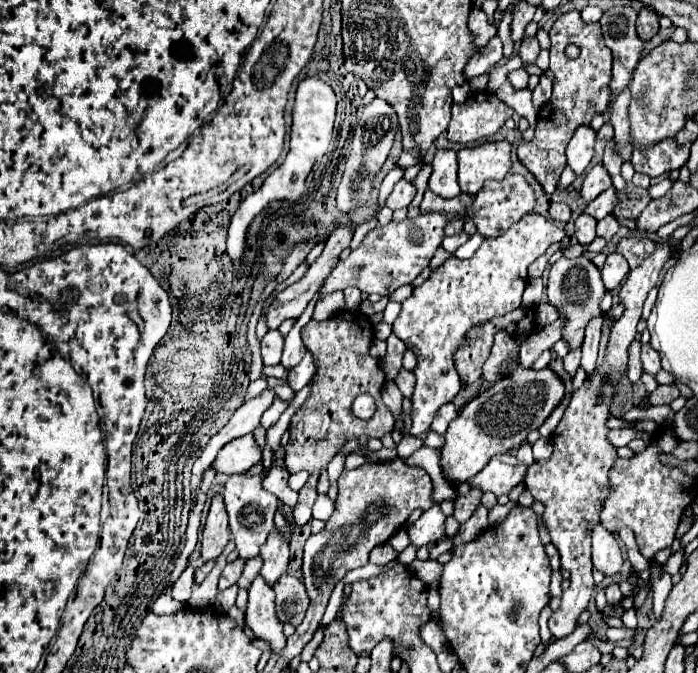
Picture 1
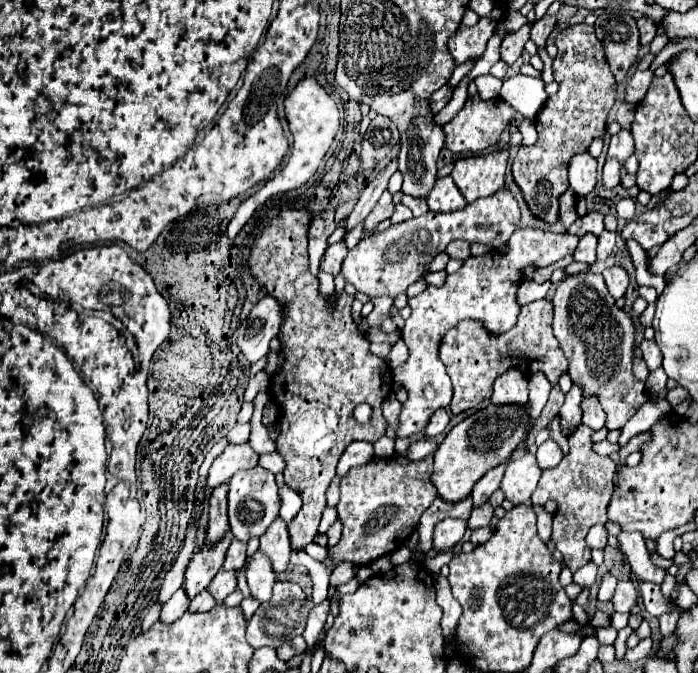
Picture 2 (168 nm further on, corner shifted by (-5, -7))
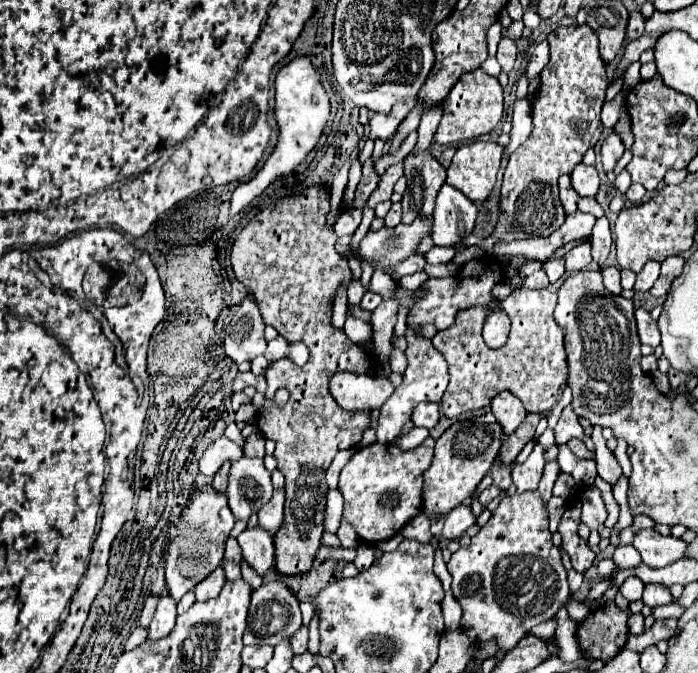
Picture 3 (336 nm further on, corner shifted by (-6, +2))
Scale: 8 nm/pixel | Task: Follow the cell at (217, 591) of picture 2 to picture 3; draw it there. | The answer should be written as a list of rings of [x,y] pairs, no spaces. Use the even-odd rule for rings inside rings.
[[[217,567],[207,579],[203,579],[201,583],[195,585],[193,593],[195,593],[195,601],[207,601],[213,599],[221,593],[221,585],[225,585],[225,573],[221,567]]]

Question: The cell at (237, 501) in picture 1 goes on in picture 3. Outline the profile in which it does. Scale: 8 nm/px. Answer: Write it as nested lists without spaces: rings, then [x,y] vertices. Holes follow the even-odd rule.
[[[241,457],[231,465],[227,499],[235,519],[247,521],[251,513],[257,513],[261,505],[269,501],[273,493],[271,475],[259,457]]]

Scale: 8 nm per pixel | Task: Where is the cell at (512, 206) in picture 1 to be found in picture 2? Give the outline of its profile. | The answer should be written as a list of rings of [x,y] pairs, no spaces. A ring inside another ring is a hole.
[[[506,188],[468,204],[464,210],[428,212],[420,218],[410,218],[406,222],[392,224],[388,230],[364,238],[344,258],[342,276],[358,292],[368,294],[370,298],[378,296],[396,298],[398,294],[404,294],[410,284],[414,284],[424,276],[434,256],[444,252],[452,240],[460,238],[466,242],[484,244],[490,250],[498,250],[510,240],[510,236],[518,228],[520,218],[522,218],[520,206],[514,194]]]

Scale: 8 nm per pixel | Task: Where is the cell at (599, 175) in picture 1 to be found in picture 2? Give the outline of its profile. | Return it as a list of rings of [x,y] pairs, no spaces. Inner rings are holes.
[[[606,160],[604,172],[602,172],[602,182],[604,182],[604,188],[616,188],[620,184],[620,162]]]

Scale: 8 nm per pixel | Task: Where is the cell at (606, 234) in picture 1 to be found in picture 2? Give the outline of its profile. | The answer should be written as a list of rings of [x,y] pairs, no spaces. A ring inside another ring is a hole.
[[[604,230],[600,236],[598,236],[598,260],[606,260],[612,250],[614,250],[614,240],[616,240],[616,232],[608,232]]]

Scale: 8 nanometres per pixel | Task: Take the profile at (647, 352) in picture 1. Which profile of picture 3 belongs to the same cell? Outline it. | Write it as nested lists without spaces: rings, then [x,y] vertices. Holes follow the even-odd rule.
[[[635,307],[635,319],[637,319],[637,331],[639,331],[641,343],[657,347],[661,343],[661,333],[657,329],[657,321],[651,319],[651,315],[645,307]]]

